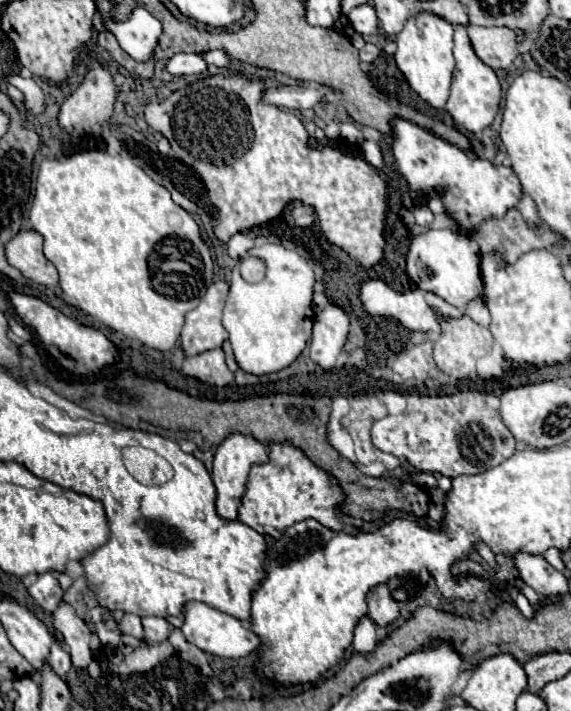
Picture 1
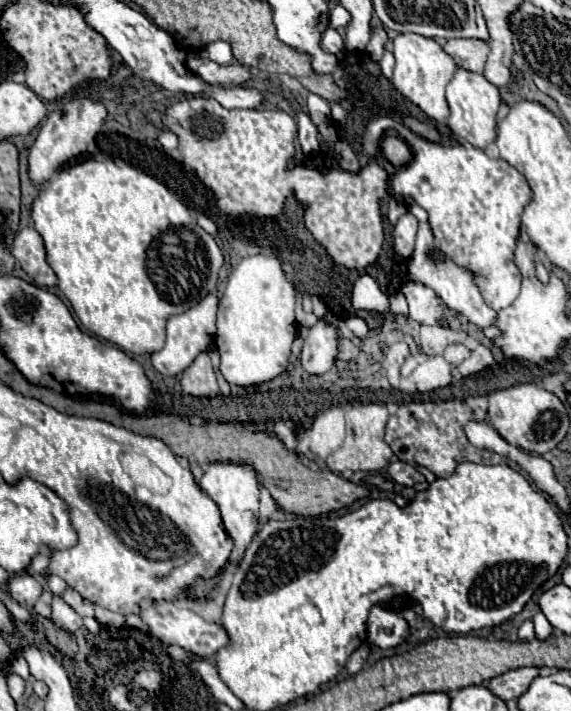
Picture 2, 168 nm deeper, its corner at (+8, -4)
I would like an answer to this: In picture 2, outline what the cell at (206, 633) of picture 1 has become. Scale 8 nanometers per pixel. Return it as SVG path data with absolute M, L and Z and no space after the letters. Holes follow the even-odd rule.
M142 599L140 605L140 619L142 623L148 627L148 631L158 637L164 643L170 645L180 645L186 651L192 651L200 657L206 655L214 655L220 647L224 647L228 643L228 635L222 629L222 625L218 623L206 623L202 617L198 617L194 611L190 609L182 609L172 601L152 601L152 599Z

